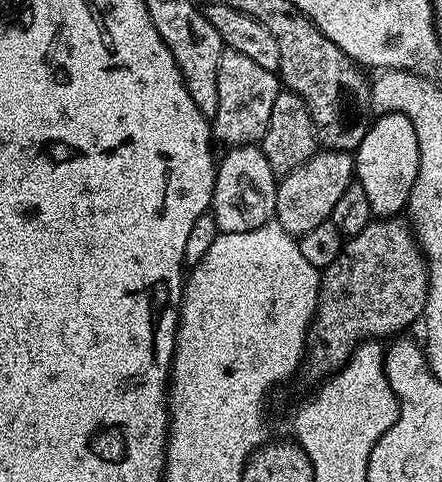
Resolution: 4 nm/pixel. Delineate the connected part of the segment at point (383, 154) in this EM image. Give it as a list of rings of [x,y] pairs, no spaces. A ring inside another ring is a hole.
[[[389,113],[378,116],[367,128],[356,147],[355,176],[366,194],[374,218],[394,218],[408,203],[420,165],[420,146],[413,123],[405,114]]]

